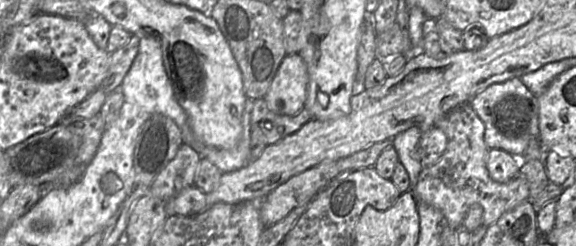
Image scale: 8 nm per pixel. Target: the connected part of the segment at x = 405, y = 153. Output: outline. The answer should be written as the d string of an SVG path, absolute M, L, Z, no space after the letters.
M411 127L393 139L393 146L398 154L399 161L405 167L410 178L410 190L417 184L419 175L423 167L419 161L417 147L421 138L421 130L418 127Z

